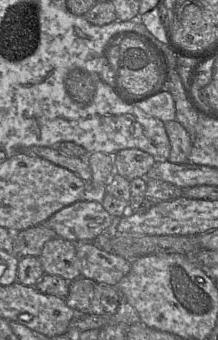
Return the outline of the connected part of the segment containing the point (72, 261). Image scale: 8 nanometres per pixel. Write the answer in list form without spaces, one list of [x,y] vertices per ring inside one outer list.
[[[55,237],[47,241],[38,256],[44,274],[59,276],[71,282],[81,276],[75,243]]]

